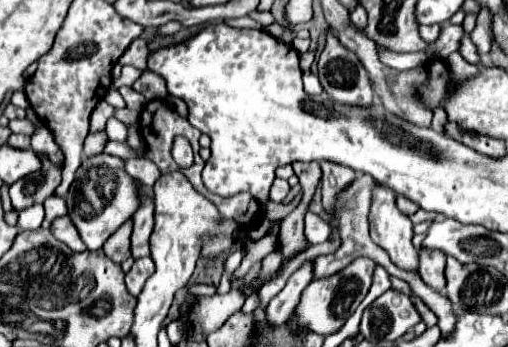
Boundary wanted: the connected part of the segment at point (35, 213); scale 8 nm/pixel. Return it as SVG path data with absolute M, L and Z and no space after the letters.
M34 204L20 212L18 228L20 230L36 230L36 228L40 228L42 220L44 220L44 208L42 208L42 204Z

